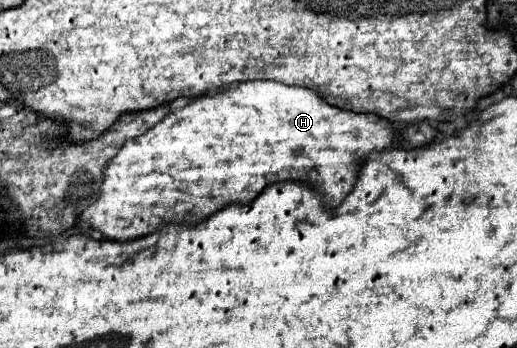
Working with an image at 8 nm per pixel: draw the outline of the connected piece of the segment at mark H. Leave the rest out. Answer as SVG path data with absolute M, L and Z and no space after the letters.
M245 81L239 87L233 89L225 89L221 93L215 95L203 95L197 97L195 101L191 101L189 105L185 105L183 109L177 109L173 113L169 113L165 119L161 119L161 123L157 123L155 127L151 127L149 131L145 131L143 135L129 139L123 143L123 147L119 149L119 153L105 165L105 173L103 173L103 181L101 181L101 189L99 189L99 197L95 203L91 203L81 215L81 221L87 221L93 229L97 229L99 233L103 233L107 239L115 239L115 241L129 241L129 239L137 239L143 237L147 233L153 233L155 229L161 229L161 225L171 223L171 221L185 221L185 223L199 223L205 217L213 215L215 211L227 207L229 203L249 203L253 201L267 185L275 183L275 181L305 181L309 185L313 185L315 189L319 189L325 195L325 201L329 205L339 205L343 201L343 197L347 193L351 193L355 179L357 179L357 165L359 161L369 155L373 149L375 151L383 151L389 145L395 145L395 137L397 131L393 127L393 123L389 123L387 119L373 115L373 113L355 113L355 111L345 111L339 107L333 107L329 103L325 103L315 91L307 89L307 87L289 87L285 83L277 83L277 81Z

